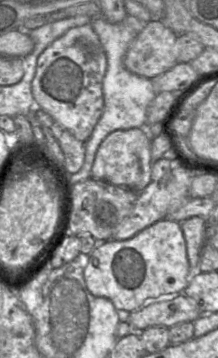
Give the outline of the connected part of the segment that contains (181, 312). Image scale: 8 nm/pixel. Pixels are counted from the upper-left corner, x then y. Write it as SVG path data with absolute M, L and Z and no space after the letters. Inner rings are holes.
M178 296L131 312L128 322L138 330L152 326L169 328L181 322L194 322L201 315L202 312L190 298Z

